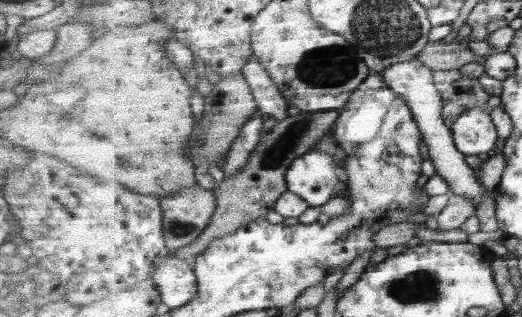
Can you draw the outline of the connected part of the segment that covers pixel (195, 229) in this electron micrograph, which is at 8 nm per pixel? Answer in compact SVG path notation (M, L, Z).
M200 186L186 187L160 198L165 220L165 243L174 253L193 244L210 225L216 197Z

